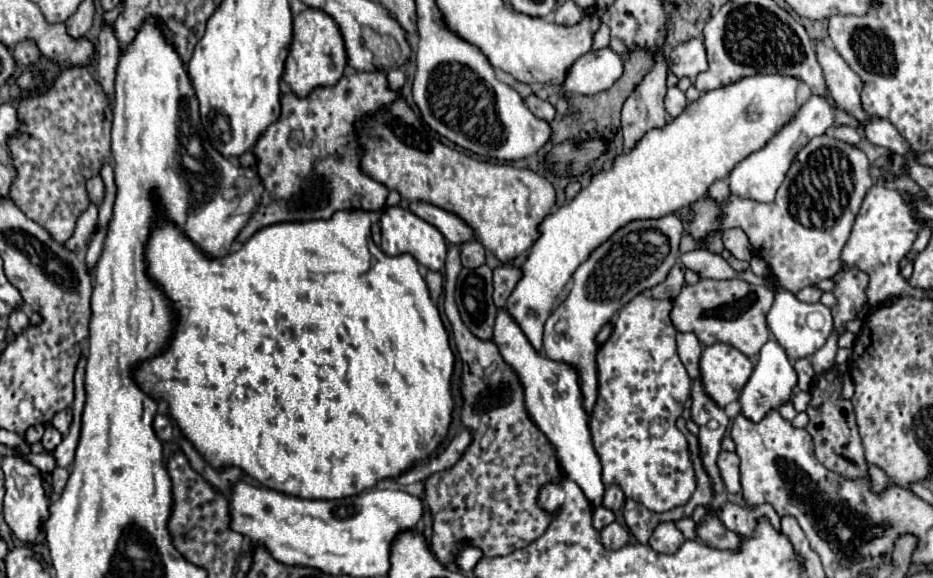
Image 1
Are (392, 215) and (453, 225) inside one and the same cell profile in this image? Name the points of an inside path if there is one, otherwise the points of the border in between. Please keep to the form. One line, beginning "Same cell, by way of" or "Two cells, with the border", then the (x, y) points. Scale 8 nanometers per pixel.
Two cells, with the border (406, 206), (414, 215), (426, 220), (426, 223), (437, 227), (438, 231), (441, 231), (445, 240), (449, 243), (449, 246)

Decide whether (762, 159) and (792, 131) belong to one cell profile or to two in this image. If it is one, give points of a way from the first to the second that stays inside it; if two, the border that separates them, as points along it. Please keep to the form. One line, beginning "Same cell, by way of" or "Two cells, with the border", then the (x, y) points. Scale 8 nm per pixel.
Same cell, by way of (780, 150)

